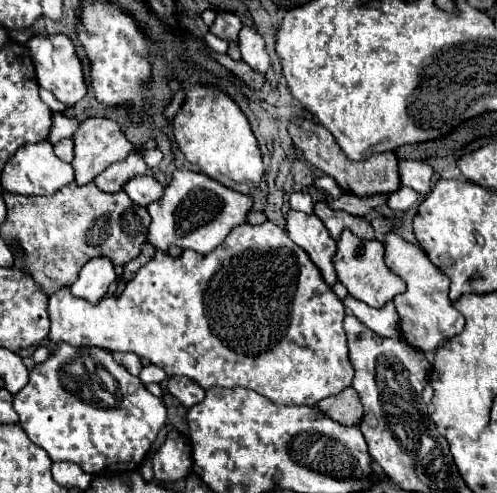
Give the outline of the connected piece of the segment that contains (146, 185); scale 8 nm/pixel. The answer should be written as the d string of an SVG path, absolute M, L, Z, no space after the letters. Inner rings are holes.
M135 176L131 178L123 190L129 194L129 198L133 202L137 202L139 206L149 206L151 202L155 202L157 198L161 198L163 194L163 186L153 178L153 176Z

